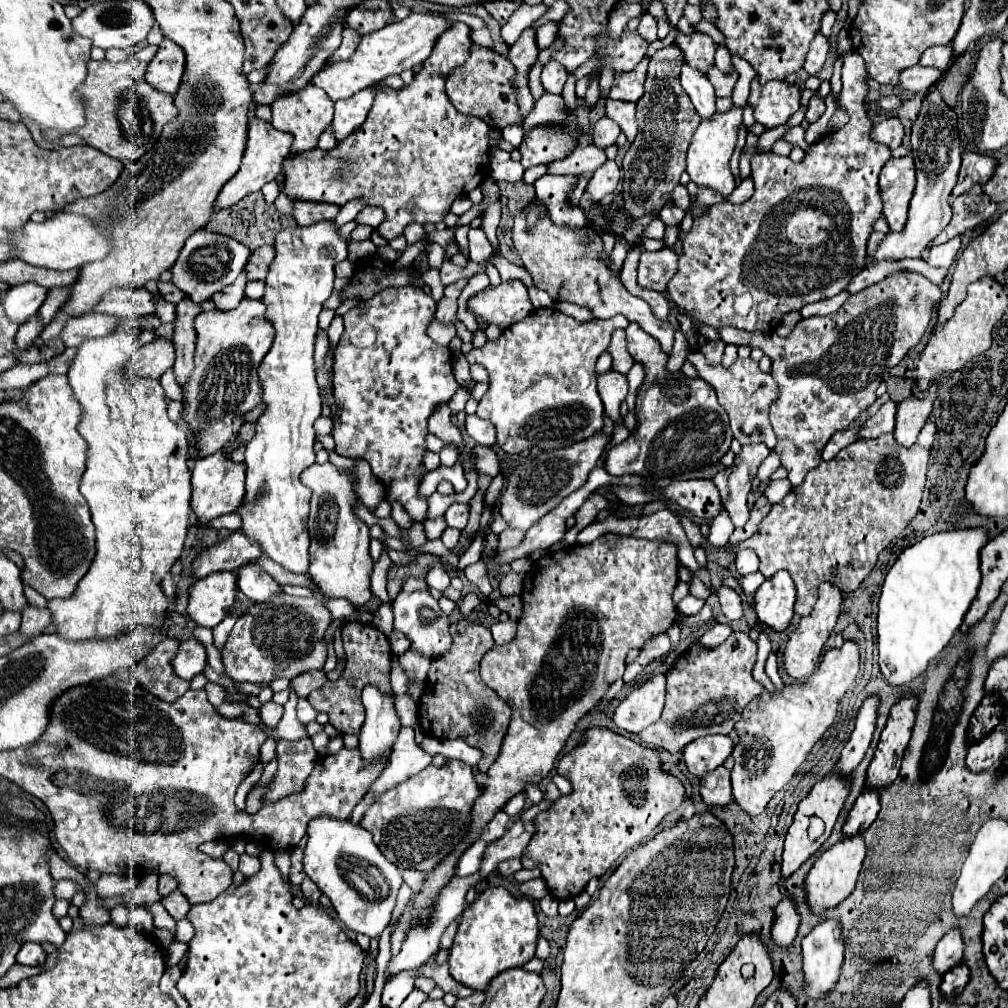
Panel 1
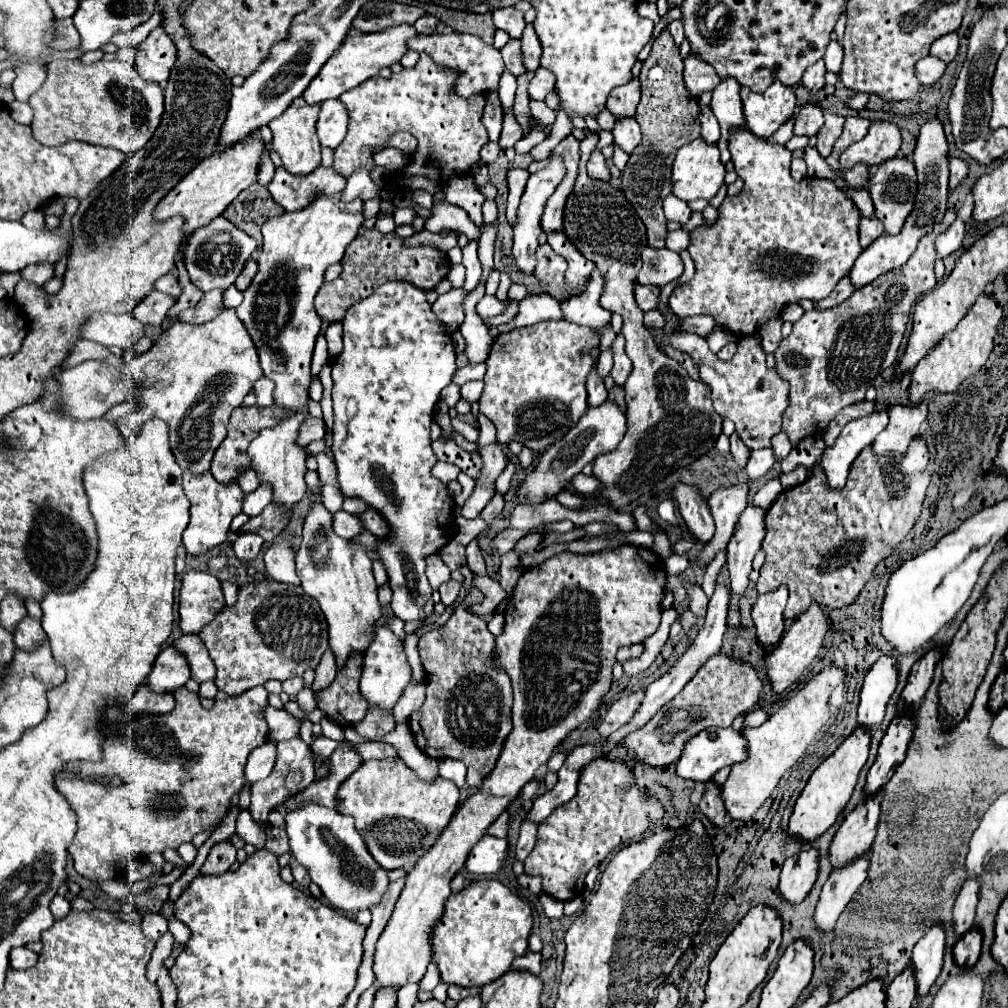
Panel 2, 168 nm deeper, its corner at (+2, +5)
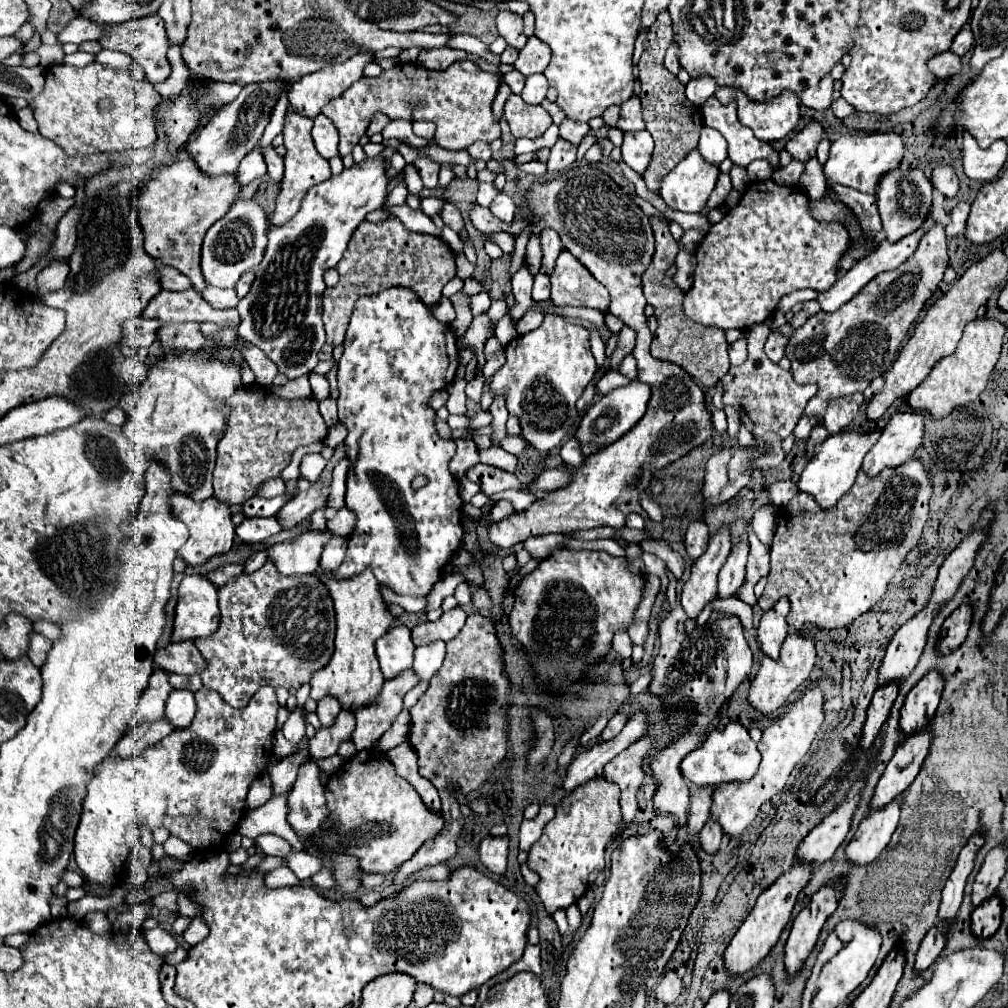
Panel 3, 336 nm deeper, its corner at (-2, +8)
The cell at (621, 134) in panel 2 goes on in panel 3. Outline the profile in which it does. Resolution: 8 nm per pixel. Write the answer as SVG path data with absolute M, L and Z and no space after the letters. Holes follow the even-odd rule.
M639 131L639 133L625 133L623 141L623 161L639 175L645 173L645 169L651 163L653 155L653 139L651 133Z

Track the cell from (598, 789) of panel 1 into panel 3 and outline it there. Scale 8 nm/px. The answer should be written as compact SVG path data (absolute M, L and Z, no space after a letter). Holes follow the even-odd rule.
M603 777L591 779L585 785L575 787L559 805L557 815L551 819L545 827L541 837L531 845L529 849L529 869L539 873L539 883L535 887L537 895L541 897L545 909L549 915L553 915L559 909L567 909L569 905L577 903L579 897L587 891L587 879L593 871L603 869L603 849L611 841L613 833L617 831L617 825L621 823L621 807L619 807L619 787L611 785Z

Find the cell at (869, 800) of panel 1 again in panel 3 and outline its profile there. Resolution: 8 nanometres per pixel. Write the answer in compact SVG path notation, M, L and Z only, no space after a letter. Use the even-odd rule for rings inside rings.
M933 669L929 671L907 695L905 705L901 709L901 731L915 733L915 729L923 729L927 721L933 719L935 709L941 701L943 693L943 675Z

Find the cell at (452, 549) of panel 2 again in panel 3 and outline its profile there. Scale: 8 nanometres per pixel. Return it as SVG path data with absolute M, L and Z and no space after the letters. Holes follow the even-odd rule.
M442 575L433 586L433 589L431 589L431 593L427 595L427 601L429 601L427 609L429 609L429 611L431 611L431 609L439 609L441 603L443 603L443 599L449 597L449 595L453 595L455 587L457 587L461 581L463 581L461 575Z

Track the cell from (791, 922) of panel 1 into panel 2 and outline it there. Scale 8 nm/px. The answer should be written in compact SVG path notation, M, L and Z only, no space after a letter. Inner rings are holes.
M813 848L787 858L779 878L781 898L791 906L801 904L809 894L809 890L813 888L815 878L817 878L817 852Z

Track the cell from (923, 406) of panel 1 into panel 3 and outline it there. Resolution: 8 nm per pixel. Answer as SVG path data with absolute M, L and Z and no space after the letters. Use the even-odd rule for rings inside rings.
M895 413L879 441L865 455L863 473L877 477L883 469L899 467L913 457L923 439L923 415L921 413Z

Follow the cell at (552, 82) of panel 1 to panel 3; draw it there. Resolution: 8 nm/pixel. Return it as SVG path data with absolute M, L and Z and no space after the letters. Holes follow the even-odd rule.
M537 73L537 75L531 75L531 77L527 77L527 81L525 81L525 89L523 89L523 93L521 93L521 99L525 101L525 103L529 103L529 105L539 105L543 99L545 99L545 93L547 93L547 79L541 75L541 73Z

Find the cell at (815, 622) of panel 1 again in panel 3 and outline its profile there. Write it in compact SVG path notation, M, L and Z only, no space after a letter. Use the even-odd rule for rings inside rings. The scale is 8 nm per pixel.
M789 635L781 647L779 661L771 661L769 657L763 657L759 671L757 671L755 679L751 681L751 689L747 695L749 705L763 715L773 713L809 677L813 665L815 665L815 643L805 635Z

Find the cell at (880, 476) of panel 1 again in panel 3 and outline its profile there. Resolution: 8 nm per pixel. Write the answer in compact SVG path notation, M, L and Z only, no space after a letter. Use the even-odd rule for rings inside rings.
M915 457L899 469L885 469L879 477L865 477L861 471L855 485L829 511L819 509L811 495L797 493L787 505L779 507L777 531L771 545L771 573L767 577L765 593L757 605L763 611L769 611L781 597L787 597L791 603L787 623L795 629L811 625L815 629L829 631L851 625L885 595L895 571L917 545L927 521L929 497L931 483L927 479L927 471Z

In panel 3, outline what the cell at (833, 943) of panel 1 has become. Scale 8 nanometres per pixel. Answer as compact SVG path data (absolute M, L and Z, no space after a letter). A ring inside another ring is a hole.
M895 797L889 805L883 809L871 811L861 823L847 845L847 859L857 865L867 865L873 859L879 857L879 853L887 847L897 821L899 821L899 811L901 811L903 797Z

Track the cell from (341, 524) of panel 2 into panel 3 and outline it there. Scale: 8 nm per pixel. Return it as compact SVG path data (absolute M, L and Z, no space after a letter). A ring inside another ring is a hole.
M331 531L301 533L293 543L277 543L269 547L269 559L283 575L305 575L319 569L319 553L333 539Z

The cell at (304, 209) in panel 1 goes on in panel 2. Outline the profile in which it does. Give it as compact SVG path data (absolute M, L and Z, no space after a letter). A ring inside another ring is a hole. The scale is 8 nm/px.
M317 166L315 172L305 176L295 176L285 168L277 168L275 178L267 188L279 206L283 206L287 212L295 212L309 206L321 194L331 196L341 192L345 185L343 176L331 172L331 168Z

